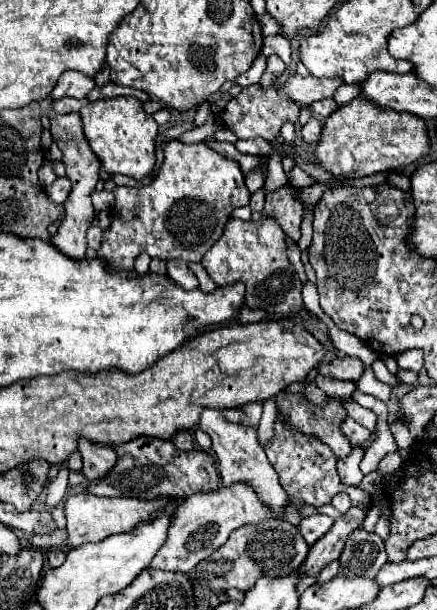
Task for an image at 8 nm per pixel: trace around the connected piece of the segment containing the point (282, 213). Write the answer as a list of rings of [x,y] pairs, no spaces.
[[[283,186],[265,196],[263,214],[277,220],[281,230],[291,236],[295,242],[301,238],[301,222],[303,222],[303,206],[295,198],[295,190],[291,186]]]

